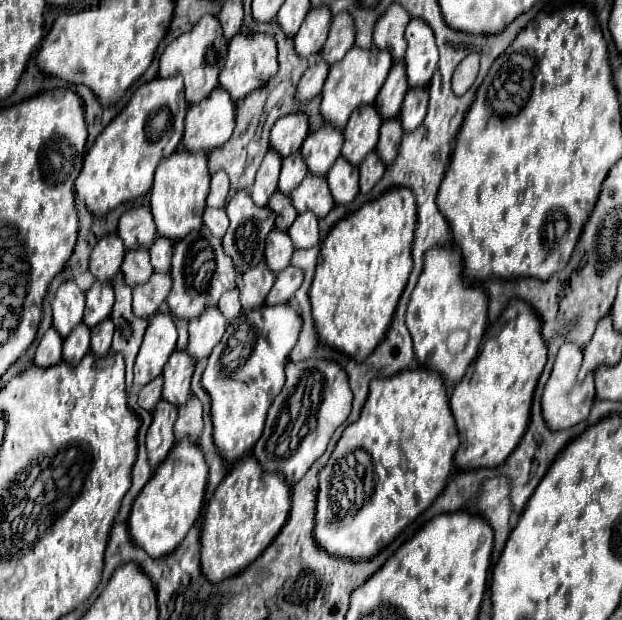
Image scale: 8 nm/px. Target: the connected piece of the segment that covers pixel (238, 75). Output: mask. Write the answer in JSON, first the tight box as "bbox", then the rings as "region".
{"bbox":[219,34,277,102],"region":[[[237,34],[229,42],[225,66],[219,74],[219,84],[223,90],[229,92],[233,102],[245,98],[255,88],[265,86],[265,82],[277,72],[277,46],[273,42],[273,36],[267,34]]]}

